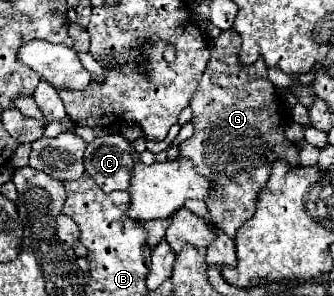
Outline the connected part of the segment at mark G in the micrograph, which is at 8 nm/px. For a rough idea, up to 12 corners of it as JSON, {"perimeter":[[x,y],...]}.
{"perimeter":[[213,38],[179,146],[213,180],[213,224],[253,218],[271,166],[299,166],[265,62]]}

